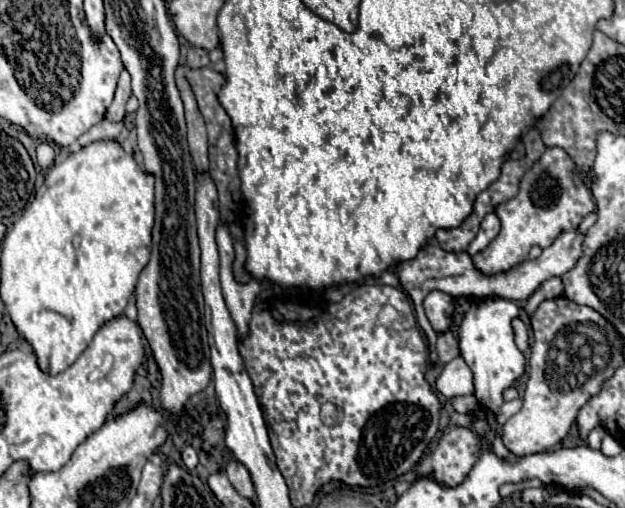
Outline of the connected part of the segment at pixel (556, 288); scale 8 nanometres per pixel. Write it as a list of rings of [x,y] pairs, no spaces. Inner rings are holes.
[[[549,278],[549,280],[545,280],[545,282],[529,296],[529,300],[527,300],[527,304],[525,304],[527,316],[531,316],[531,314],[535,312],[535,308],[537,308],[543,300],[547,300],[547,298],[557,298],[557,296],[561,296],[561,294],[563,294],[563,282],[561,282],[561,278]]]

